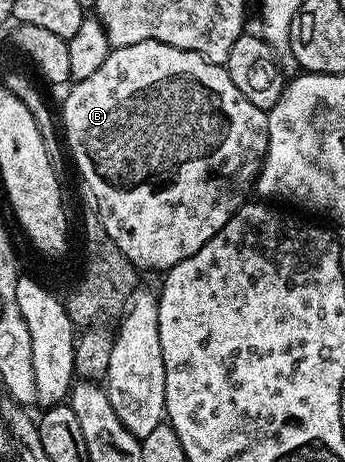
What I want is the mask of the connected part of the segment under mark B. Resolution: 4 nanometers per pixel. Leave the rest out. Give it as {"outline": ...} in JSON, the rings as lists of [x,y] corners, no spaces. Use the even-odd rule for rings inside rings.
{"outline":[[[131,43],[127,47],[114,48],[107,55],[103,67],[99,67],[99,71],[94,71],[88,79],[76,82],[72,88],[65,97],[65,106],[61,113],[59,109],[64,144],[68,152],[69,149],[73,152],[77,169],[81,172],[90,195],[97,200],[95,212],[100,215],[103,227],[107,227],[107,235],[115,239],[115,247],[119,247],[119,251],[123,251],[123,255],[127,255],[129,262],[137,266],[138,270],[168,271],[175,263],[198,253],[239,212],[241,206],[246,204],[248,197],[245,196],[254,192],[257,177],[261,174],[261,165],[265,161],[269,119],[266,110],[255,107],[255,103],[251,103],[251,99],[247,99],[247,95],[243,95],[243,91],[239,91],[239,87],[231,83],[231,75],[224,65],[216,65],[203,55],[171,47],[167,43]]]}

